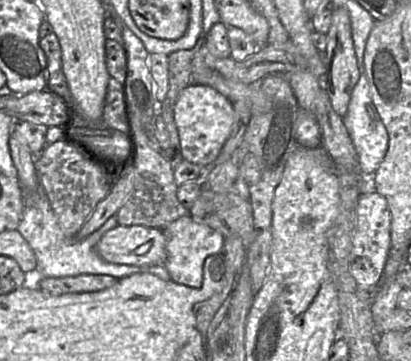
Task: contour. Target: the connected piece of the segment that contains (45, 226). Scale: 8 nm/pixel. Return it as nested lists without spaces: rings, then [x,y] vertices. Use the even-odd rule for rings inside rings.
[[[40,188],[39,192],[36,194],[29,196],[29,198],[26,196],[26,202],[23,206],[23,212],[17,231],[32,249],[36,258],[37,269],[43,277],[61,278],[78,276],[81,274],[99,274],[110,275],[117,279],[121,279],[139,273],[146,268],[124,264],[112,264],[104,261],[98,255],[96,251],[98,241],[107,231],[117,225],[119,224],[114,215],[111,216],[98,230],[81,241],[75,237],[67,237],[58,224],[57,218],[44,190]]]

